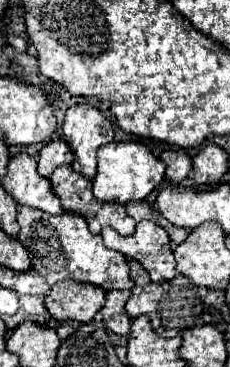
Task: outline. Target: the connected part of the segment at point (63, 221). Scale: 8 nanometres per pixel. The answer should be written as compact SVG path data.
M19 206L17 222L21 226L17 238L23 242L31 256L33 268L53 286L59 280L71 278L77 282L87 282L101 286L103 290L131 290L133 280L129 276L127 258L109 250L99 234L91 234L83 216L73 212L63 212L61 216L49 216L37 208Z

